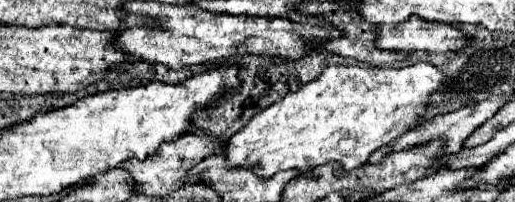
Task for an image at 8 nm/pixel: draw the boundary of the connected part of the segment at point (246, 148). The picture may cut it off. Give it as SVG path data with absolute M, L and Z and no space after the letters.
M419 62L407 68L378 68L357 64L327 66L317 80L311 80L299 90L289 92L285 98L253 116L247 126L231 136L225 150L229 166L253 166L257 174L269 178L275 172L289 168L299 168L301 174L307 174L311 168L333 160L341 162L345 170L367 164L371 152L383 144L393 142L425 116L425 110L431 106L431 96L443 88L443 80L443 72L431 62Z

